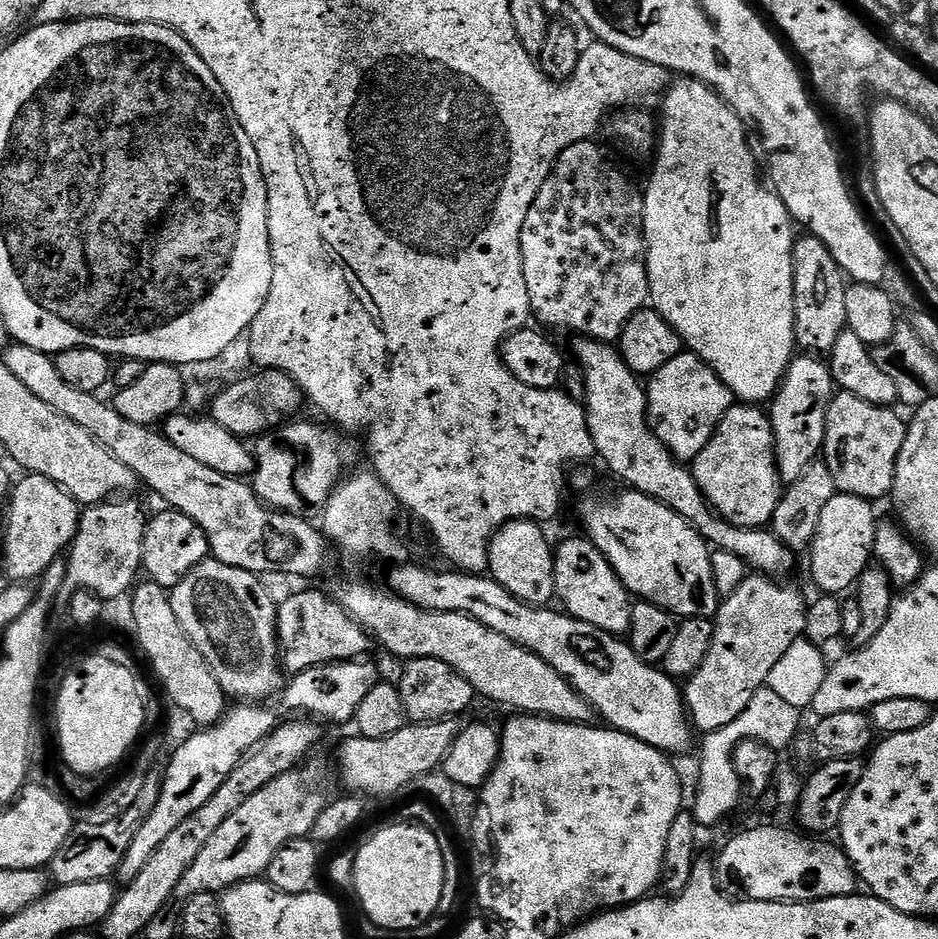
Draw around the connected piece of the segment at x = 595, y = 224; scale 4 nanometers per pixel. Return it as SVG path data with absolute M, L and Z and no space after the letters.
M583 140L574 146L567 148L556 160L552 172L542 182L542 190L538 190L538 198L530 206L530 214L526 214L526 222L522 222L522 238L520 239L522 250L522 266L526 278L526 290L532 307L531 315L536 316L545 324L543 327L561 328L564 332L576 332L577 337L589 340L600 340L603 344L615 345L620 339L622 330L638 310L649 303L648 290L648 249L644 246L644 194L638 187L632 185L632 180L596 145L592 140Z

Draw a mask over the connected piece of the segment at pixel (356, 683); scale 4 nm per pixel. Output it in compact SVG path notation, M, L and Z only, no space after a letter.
M364 658L339 660L336 664L320 664L316 668L295 673L282 692L285 706L292 711L289 713L303 714L320 722L333 720L336 724L344 724L348 720L349 723L355 717L358 706L362 706L362 698L366 698L366 694L370 694L378 682L376 668L368 662Z

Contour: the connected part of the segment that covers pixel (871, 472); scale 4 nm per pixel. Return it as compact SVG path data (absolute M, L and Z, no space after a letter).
M837 391L826 414L826 434L822 462L830 466L837 493L845 492L863 500L879 502L894 486L898 454L906 442L908 424L896 413L895 407L874 406L854 394Z

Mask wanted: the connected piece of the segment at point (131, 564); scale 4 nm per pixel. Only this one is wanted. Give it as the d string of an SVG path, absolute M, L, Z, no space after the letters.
M109 498L103 504L83 509L80 529L66 553L68 573L65 589L73 592L93 592L111 602L119 596L127 597L141 575L144 562L144 525L146 515L132 498Z

